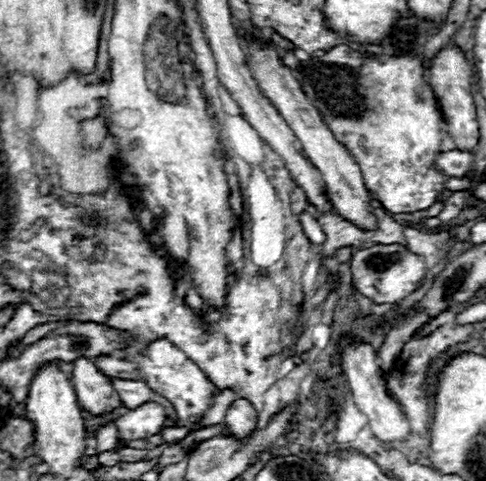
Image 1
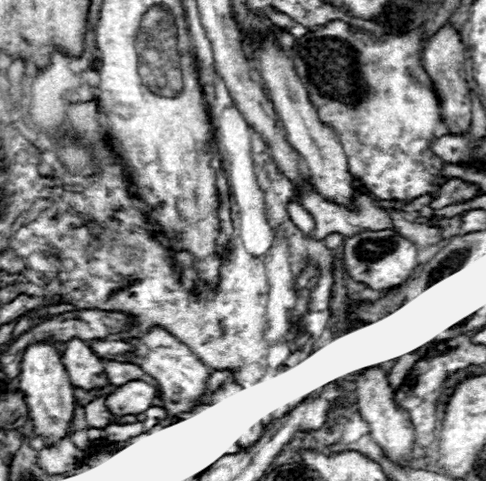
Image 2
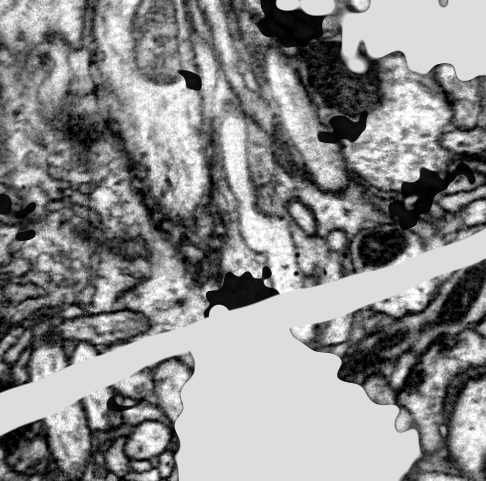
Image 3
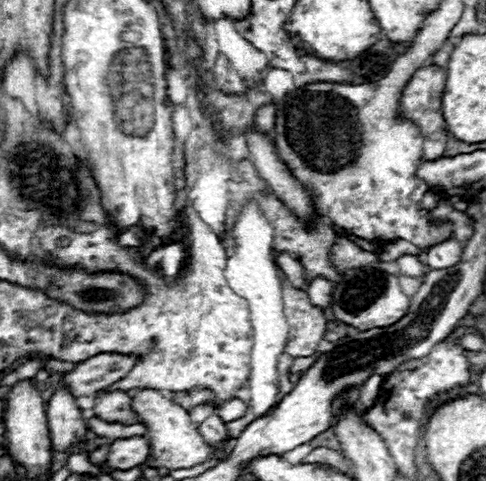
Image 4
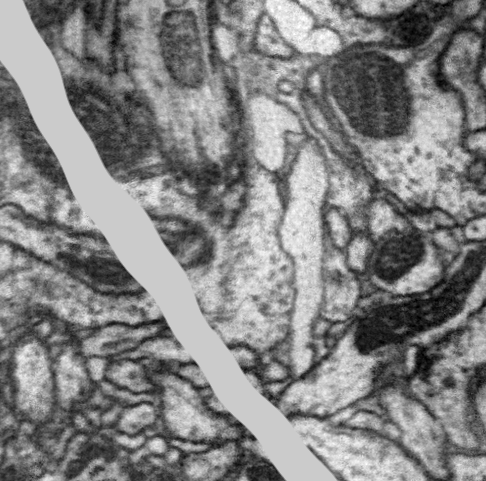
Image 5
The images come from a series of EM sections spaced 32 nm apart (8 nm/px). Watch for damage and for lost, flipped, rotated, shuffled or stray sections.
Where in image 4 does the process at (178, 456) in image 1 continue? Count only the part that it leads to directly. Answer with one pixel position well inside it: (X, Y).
(176, 443)

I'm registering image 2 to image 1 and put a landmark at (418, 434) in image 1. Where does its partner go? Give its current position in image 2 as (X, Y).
(422, 440)

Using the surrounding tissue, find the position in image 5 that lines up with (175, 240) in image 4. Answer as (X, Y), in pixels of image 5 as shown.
(238, 190)

